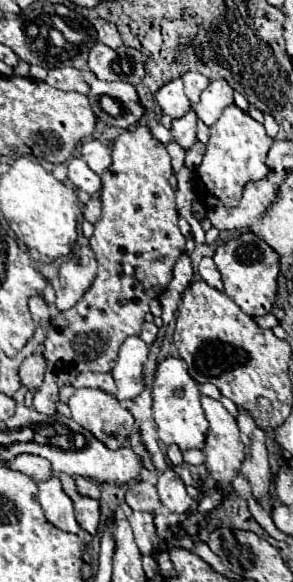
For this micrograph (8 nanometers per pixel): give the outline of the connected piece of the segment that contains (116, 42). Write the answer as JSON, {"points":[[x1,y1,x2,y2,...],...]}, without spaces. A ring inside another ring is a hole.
{"points":[[96,18,94,20,94,28,96,28,98,40,102,44,106,44,106,46,110,46,114,50,118,50,122,46,122,38,120,38,120,34,118,34,118,30,116,30,116,26,112,22,106,22,102,18]]}

